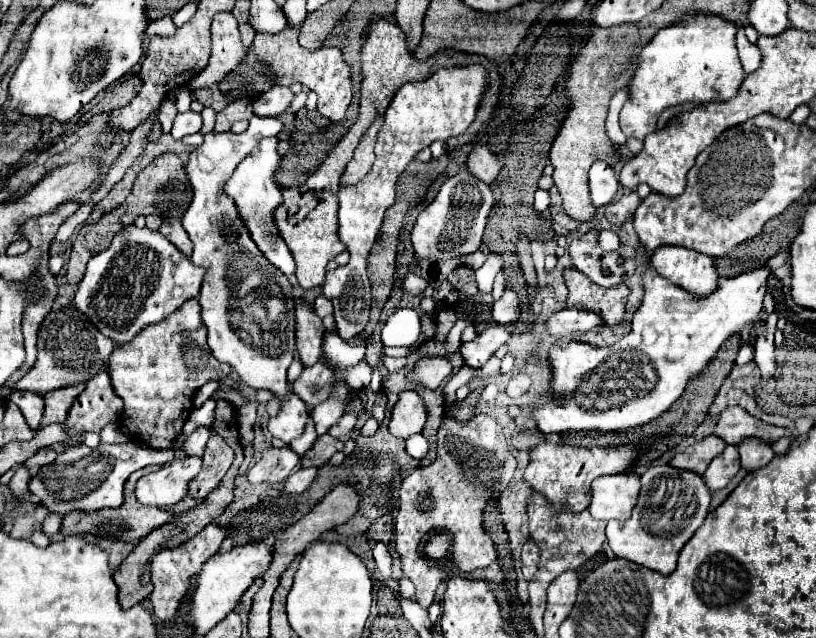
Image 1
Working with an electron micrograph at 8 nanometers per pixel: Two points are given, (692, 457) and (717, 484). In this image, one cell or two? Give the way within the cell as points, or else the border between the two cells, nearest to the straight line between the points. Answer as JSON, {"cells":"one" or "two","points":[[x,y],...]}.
{"cells":"two","points":[[702,475],[710,466],[713,458],[723,453],[726,445]]}

